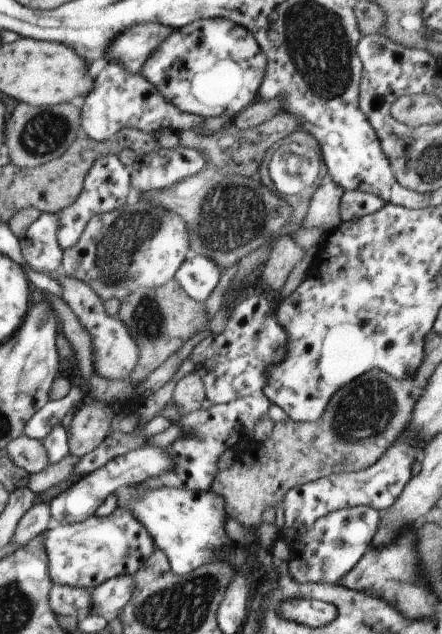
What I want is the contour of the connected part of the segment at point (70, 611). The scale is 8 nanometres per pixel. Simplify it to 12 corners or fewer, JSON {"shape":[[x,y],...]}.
{"shape":[[53,585],[49,608],[84,617],[94,608],[88,588]]}

